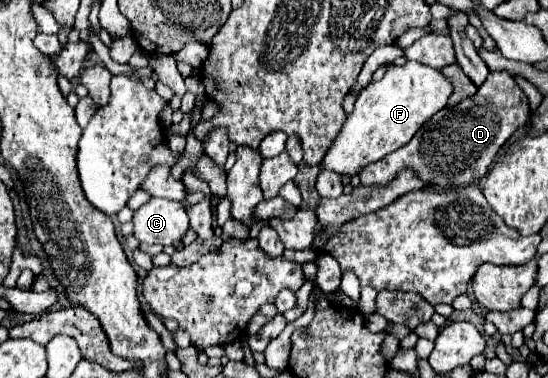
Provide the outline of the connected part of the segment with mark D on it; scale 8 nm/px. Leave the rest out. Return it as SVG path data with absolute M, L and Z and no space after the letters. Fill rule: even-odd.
M490 72L486 82L478 88L478 92L458 106L446 106L442 112L434 114L424 126L418 128L418 134L386 158L372 162L362 170L362 184L366 186L386 186L394 180L402 170L414 170L414 174L426 182L456 182L456 186L470 186L478 184L482 176L488 172L494 156L498 154L500 146L514 134L518 126L528 120L530 106L528 96L522 88L514 82L510 72Z

